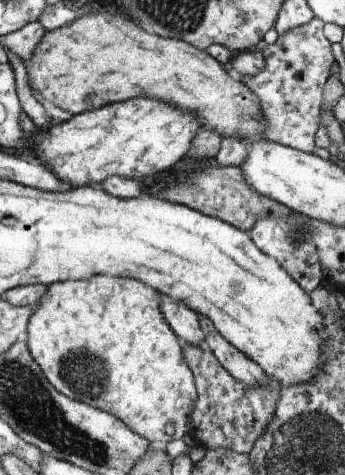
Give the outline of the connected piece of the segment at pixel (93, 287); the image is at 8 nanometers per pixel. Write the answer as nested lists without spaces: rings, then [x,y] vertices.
[[[95,275],[89,279],[67,280],[55,282],[47,285],[47,292],[43,294],[42,300],[35,305],[35,310],[31,314],[30,324],[27,326],[28,341],[31,355],[43,370],[48,382],[56,387],[63,395],[74,399],[76,402],[103,410],[116,418],[123,420],[131,427],[136,434],[148,439],[150,442],[170,442],[178,440],[189,431],[189,421],[191,414],[198,402],[198,390],[195,386],[194,374],[189,364],[185,361],[179,337],[171,329],[161,310],[161,293],[155,288],[148,286],[147,283],[135,278]]]

